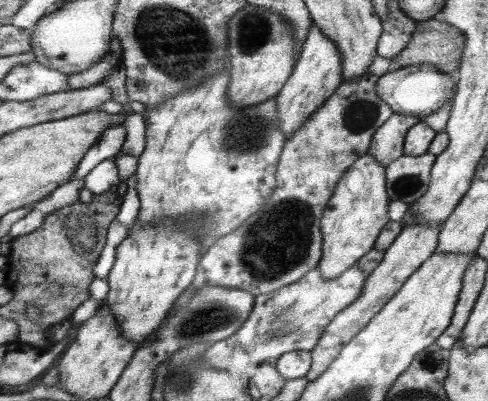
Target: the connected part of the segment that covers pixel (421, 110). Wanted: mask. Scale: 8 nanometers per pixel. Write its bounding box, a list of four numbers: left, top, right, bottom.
[376,64,454,117]

